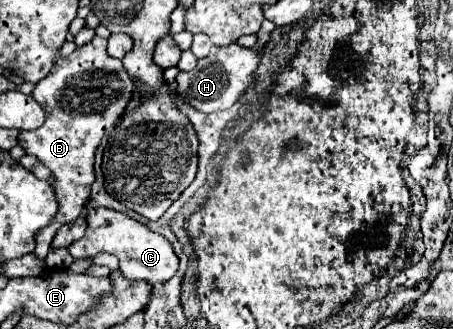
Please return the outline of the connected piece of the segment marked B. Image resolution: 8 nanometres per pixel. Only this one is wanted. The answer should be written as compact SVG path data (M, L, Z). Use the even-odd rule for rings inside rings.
M94 37L88 45L76 49L66 59L56 61L52 73L48 73L34 89L36 101L46 111L46 123L34 131L22 131L18 143L26 153L38 157L56 175L56 197L60 211L52 223L36 235L36 257L44 259L50 251L50 243L60 225L82 215L82 209L90 197L94 183L94 151L100 139L116 125L126 111L134 93L134 83L128 77L120 59L114 59L106 51L106 41Z

